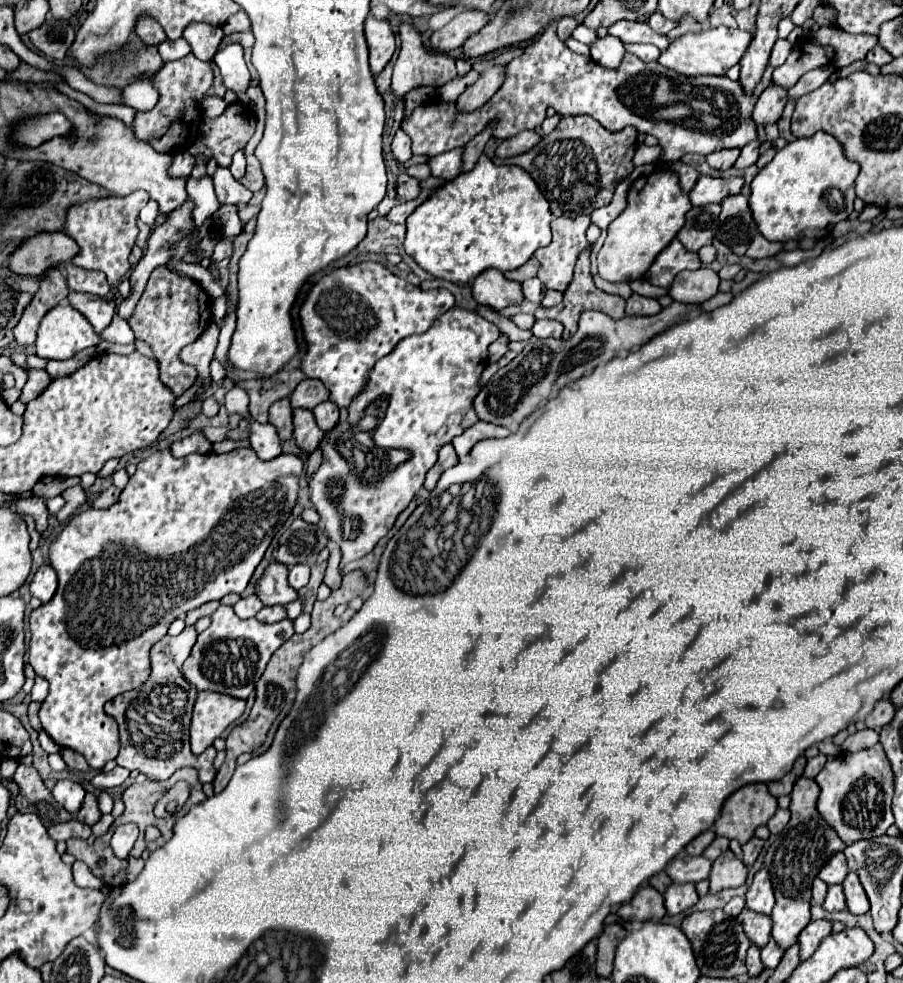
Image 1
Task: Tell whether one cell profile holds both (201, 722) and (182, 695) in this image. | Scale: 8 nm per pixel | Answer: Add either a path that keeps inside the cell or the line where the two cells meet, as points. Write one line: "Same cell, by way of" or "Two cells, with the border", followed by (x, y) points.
Two cells, with the border (199, 691), (193, 707), (189, 729), (191, 749), (194, 754), (200, 755), (210, 746), (213, 746)

